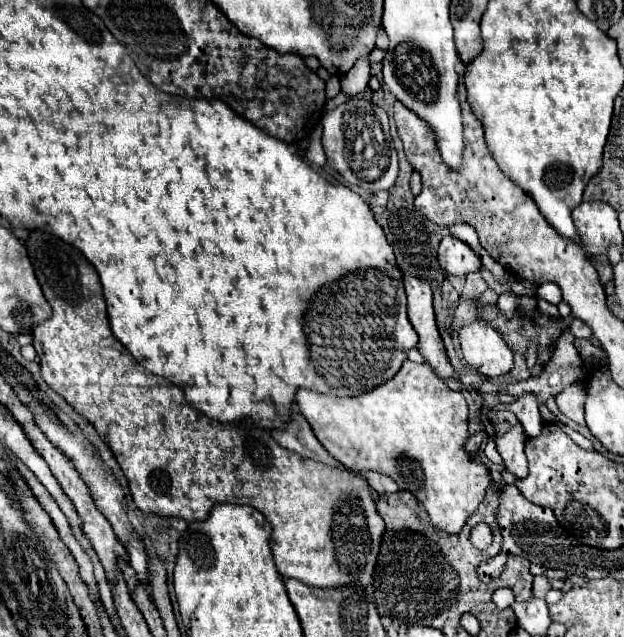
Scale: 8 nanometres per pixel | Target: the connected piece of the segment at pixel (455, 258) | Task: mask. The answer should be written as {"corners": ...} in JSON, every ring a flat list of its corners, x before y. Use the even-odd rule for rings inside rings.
{"corners":[[448,235,438,245,438,263,448,275,468,275,480,271,480,257,460,239]]}

